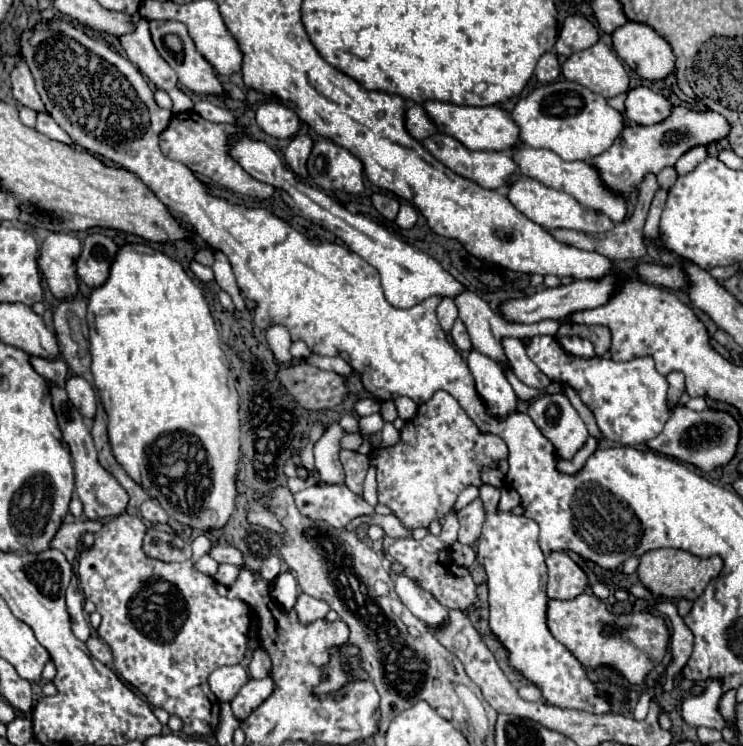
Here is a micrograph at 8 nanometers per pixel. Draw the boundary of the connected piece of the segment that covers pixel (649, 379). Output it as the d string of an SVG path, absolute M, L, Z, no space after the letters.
M553 336L529 338L527 356L549 380L567 384L581 396L607 440L623 446L641 446L645 440L657 436L663 430L665 420L669 420L667 380L655 370L655 362L649 356L631 362L613 362L603 356L577 358L567 354Z

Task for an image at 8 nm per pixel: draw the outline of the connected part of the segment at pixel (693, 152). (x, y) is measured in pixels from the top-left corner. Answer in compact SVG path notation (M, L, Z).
M691 148L689 152L685 152L685 156L681 156L681 160L677 160L675 170L677 174L689 174L701 160L707 158L707 148Z

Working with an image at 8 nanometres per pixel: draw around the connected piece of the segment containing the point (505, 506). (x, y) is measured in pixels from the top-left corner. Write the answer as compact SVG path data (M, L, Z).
M503 488L501 490L501 500L497 504L497 512L509 512L511 508L519 506L519 496L517 492L513 492L511 488Z

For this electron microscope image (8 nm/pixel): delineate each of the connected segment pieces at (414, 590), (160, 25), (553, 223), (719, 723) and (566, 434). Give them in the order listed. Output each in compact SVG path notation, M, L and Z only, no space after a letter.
M401 576L395 580L395 592L399 594L401 602L411 610L413 616L423 620L429 628L437 630L447 622L447 608L441 606L429 592L425 592L419 584L413 584L407 576Z
M149 22L149 26L151 26L151 36L153 36L153 44L157 52L177 72L179 82L185 88L189 88L195 94L217 94L217 96L223 94L223 86L217 80L217 74L213 72L211 64L195 50L195 44L181 22Z
M517 176L509 182L507 198L521 214L525 214L529 220L543 226L545 230L567 228L567 230L581 230L581 232L607 232L615 226L611 222L611 218L607 218L605 214L595 212L595 210L585 210L579 206L579 202L573 196L559 192L559 190L553 190L553 188L541 184L533 178L527 178L527 176Z
M721 678L705 680L705 692L701 696L687 696L681 704L681 716L689 726L707 726L707 728L725 728L725 720L721 720L721 714L717 712L717 698L721 696L721 690L713 690L711 682L721 682Z
M543 394L529 404L531 420L541 434L551 440L555 452L563 460L571 460L587 442L589 432L565 394Z

